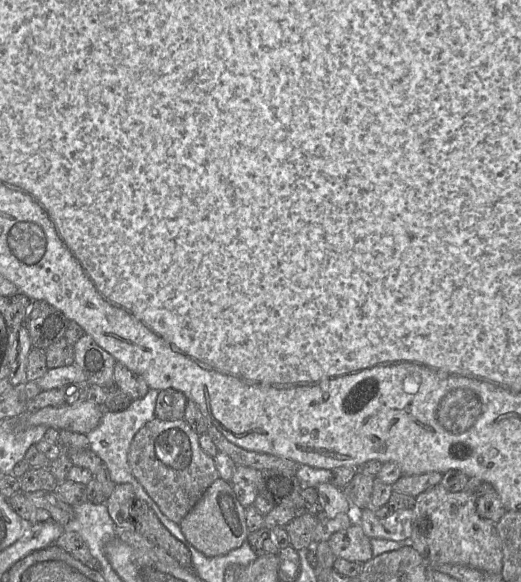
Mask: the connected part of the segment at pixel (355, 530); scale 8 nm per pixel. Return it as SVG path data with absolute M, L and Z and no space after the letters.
M354 516L353 523L348 529L334 533L326 541L328 541L336 558L366 563L374 557L371 539L365 535L361 525L355 520Z

